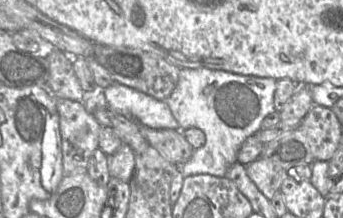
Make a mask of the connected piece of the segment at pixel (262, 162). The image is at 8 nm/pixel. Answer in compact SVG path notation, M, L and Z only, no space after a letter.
M258 158L246 165L246 171L260 192L269 200L280 191L283 181L288 176L286 170L265 158Z

